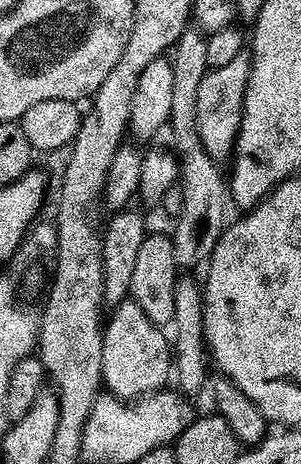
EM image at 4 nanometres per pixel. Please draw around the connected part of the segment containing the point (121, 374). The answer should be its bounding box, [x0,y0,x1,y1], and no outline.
[102,297,172,401]

